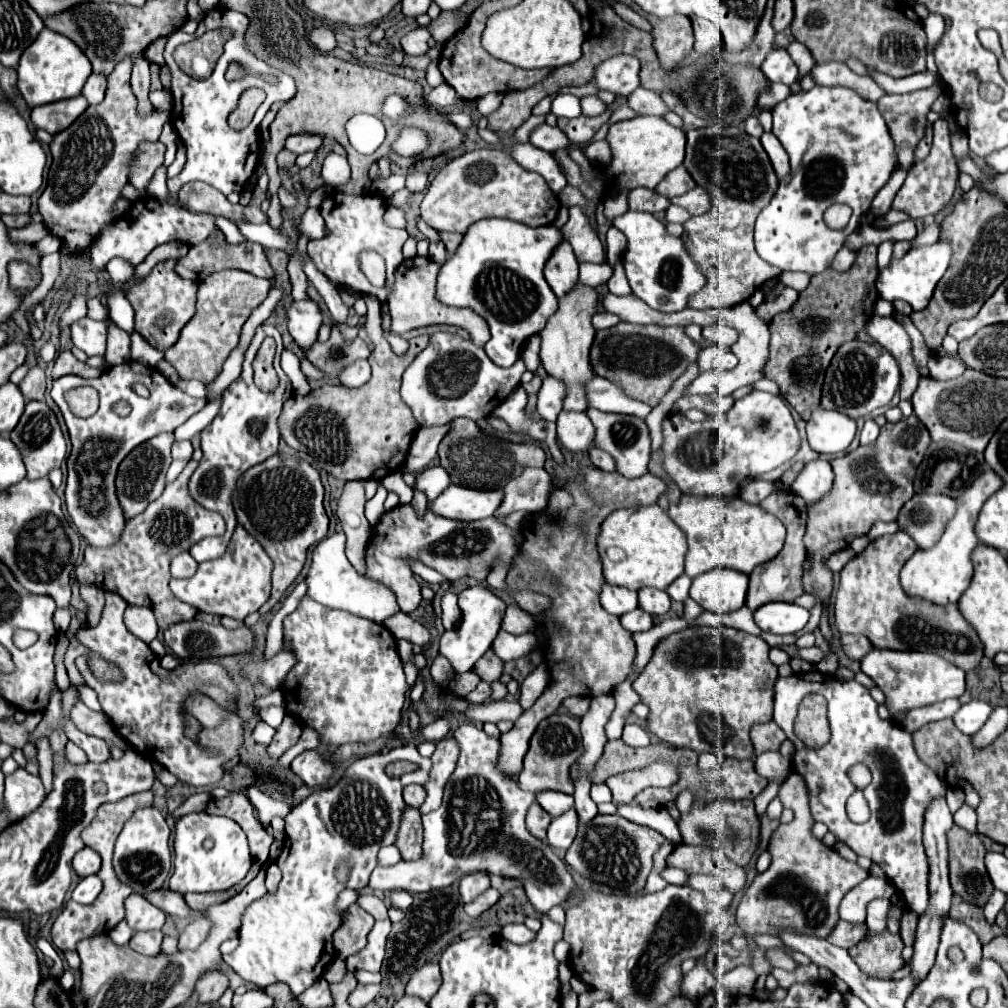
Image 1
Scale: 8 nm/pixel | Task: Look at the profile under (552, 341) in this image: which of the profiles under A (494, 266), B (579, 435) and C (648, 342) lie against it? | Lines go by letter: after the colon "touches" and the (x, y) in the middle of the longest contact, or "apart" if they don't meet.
A: touches (550, 318)
B: touches (573, 411)
C: touches (589, 355)

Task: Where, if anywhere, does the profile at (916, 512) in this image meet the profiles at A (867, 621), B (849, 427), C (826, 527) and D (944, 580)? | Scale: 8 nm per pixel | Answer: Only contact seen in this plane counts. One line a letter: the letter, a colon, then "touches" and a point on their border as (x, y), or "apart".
A: touches (910, 536)
B: apart
C: touches (902, 506)
D: touches (944, 530)

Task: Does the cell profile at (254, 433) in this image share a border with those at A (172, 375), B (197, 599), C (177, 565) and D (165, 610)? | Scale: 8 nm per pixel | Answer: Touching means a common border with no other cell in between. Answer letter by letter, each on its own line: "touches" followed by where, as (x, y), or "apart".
A: apart
B: touches (225, 549)
C: touches (193, 557)
D: touches (188, 489)

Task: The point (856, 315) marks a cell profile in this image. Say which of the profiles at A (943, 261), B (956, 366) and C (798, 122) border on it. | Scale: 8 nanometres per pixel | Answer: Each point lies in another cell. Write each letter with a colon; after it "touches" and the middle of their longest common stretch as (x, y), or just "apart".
A: touches (875, 283)
B: apart
C: touches (821, 272)

